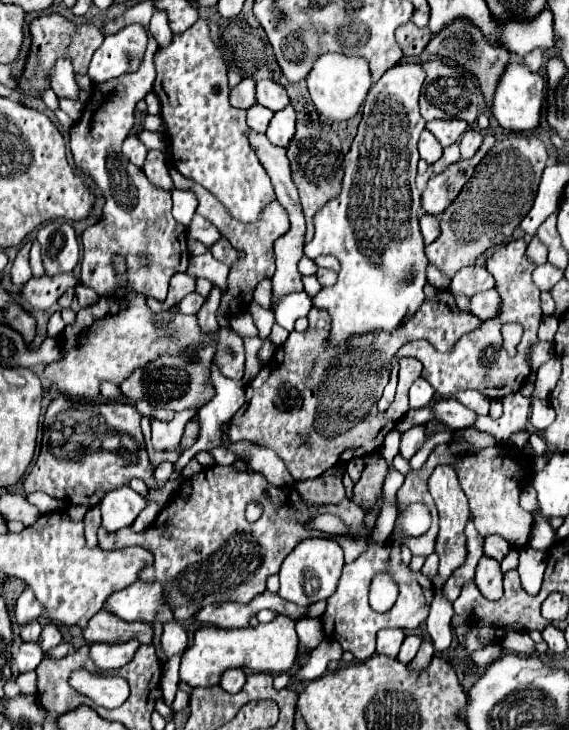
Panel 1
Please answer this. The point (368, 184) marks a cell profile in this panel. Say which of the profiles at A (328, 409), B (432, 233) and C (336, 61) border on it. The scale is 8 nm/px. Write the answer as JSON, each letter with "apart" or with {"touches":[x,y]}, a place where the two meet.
{"A":{"touches":[366,331]},"B":{"touches":[420,231]},"C":{"touches":[366,95]}}

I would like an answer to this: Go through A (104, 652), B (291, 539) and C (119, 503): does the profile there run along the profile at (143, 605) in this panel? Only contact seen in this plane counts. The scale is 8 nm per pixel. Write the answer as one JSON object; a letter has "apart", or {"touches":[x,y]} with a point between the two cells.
{"A":"apart","B":{"touches":[164,592]},"C":"apart"}

